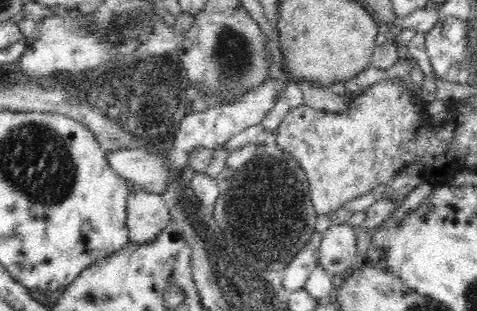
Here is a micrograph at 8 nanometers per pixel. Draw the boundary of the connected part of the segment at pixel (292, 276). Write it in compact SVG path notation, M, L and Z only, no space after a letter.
M316 230L312 234L311 242L304 246L304 249L297 255L291 265L279 271L282 287L289 294L305 289L306 280L319 266L322 234Z

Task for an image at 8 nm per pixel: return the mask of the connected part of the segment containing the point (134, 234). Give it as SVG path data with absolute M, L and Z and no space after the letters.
M135 187L129 191L127 199L129 241L139 244L154 241L170 223L167 203L162 195Z

